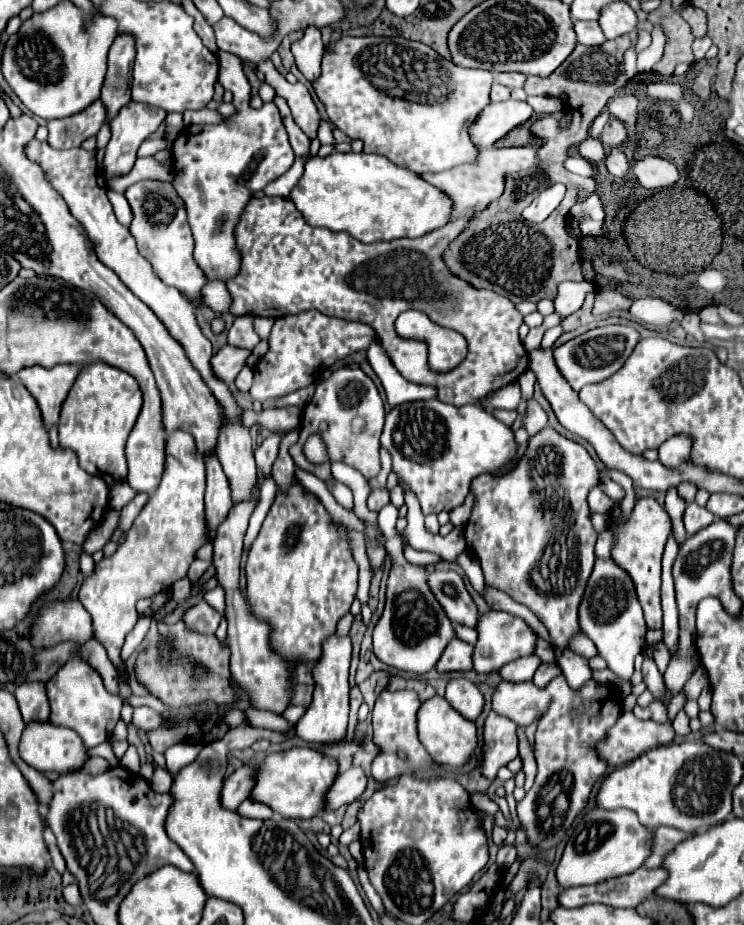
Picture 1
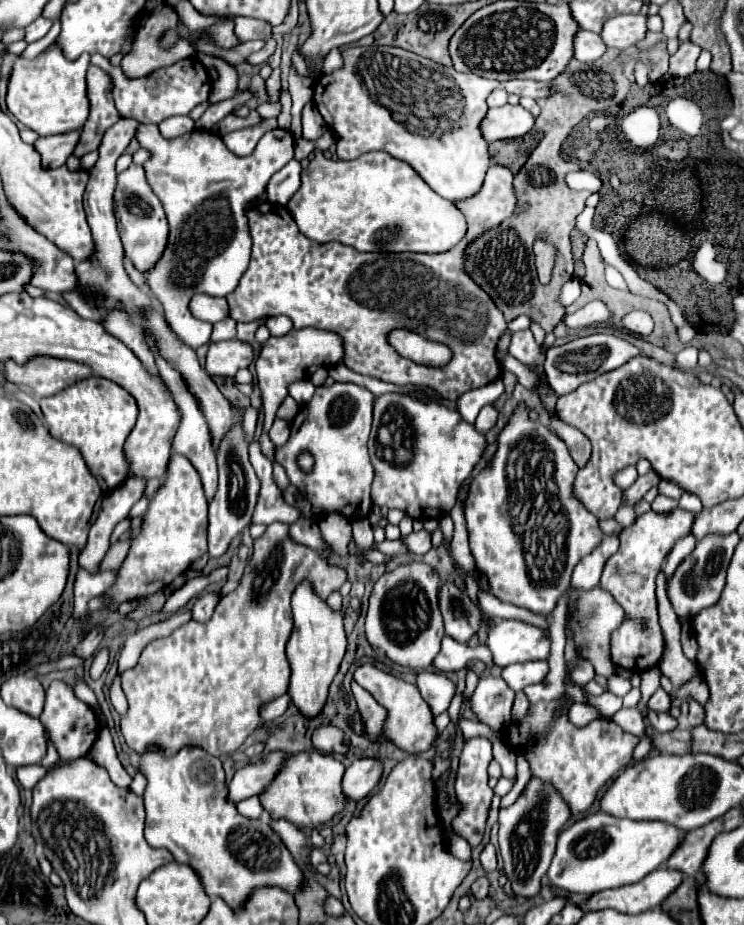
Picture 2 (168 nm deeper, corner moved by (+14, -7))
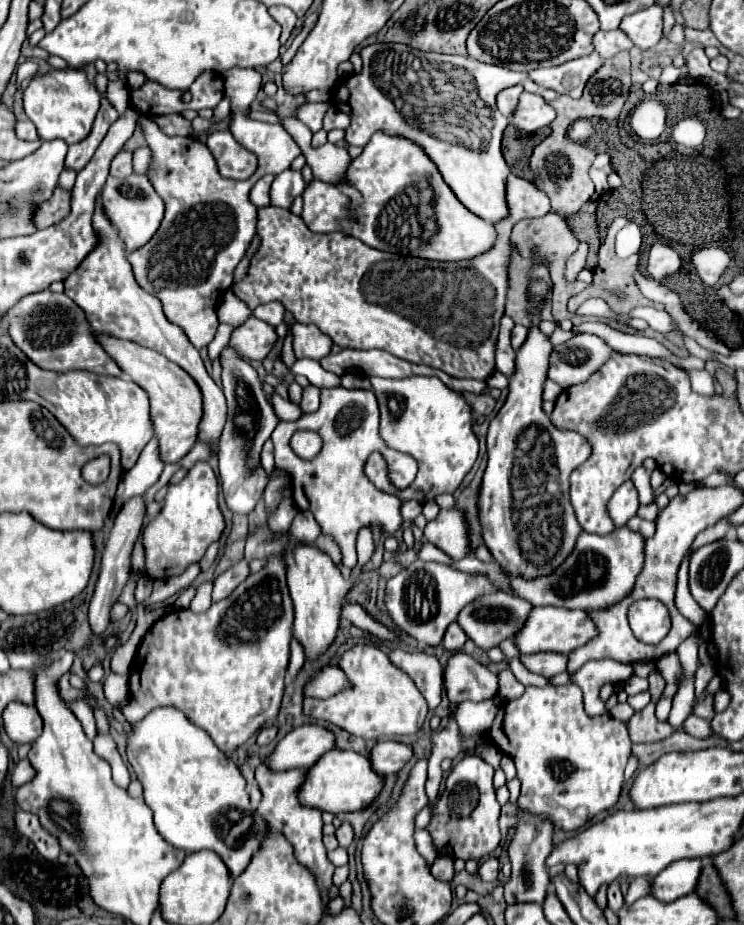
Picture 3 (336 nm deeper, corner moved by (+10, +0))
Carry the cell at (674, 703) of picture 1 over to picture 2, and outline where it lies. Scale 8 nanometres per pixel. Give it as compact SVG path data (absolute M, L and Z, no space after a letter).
M647 736L642 737L640 739L640 742L634 749L633 759L635 761L644 759L651 752L652 749L652 740Z

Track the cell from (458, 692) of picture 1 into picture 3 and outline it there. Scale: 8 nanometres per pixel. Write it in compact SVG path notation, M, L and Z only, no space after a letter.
M394 648L388 652L388 658L394 666L402 668L416 684L420 694L426 698L428 708L436 708L440 704L442 696L442 666L436 660L436 656L424 654L424 652L406 652L400 648Z

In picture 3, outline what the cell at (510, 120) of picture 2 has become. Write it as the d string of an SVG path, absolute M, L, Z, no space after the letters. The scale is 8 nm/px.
M524 92L512 116L512 124L520 130L536 132L538 128L548 126L554 120L554 116L556 116L554 108L550 108L550 104L540 94Z

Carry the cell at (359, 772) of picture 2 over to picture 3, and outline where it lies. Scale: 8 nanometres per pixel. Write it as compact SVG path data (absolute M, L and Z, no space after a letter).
M396 740L378 742L372 750L372 768L376 772L382 772L384 776L396 774L404 768L404 764L414 756L414 748L410 744L402 744Z

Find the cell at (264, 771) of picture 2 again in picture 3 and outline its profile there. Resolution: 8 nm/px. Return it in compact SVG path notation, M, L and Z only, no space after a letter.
M304 724L282 738L276 750L268 756L272 770L310 768L320 756L336 748L336 734L318 724Z

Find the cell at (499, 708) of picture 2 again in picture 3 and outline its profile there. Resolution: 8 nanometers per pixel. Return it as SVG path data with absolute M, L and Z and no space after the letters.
M454 652L444 666L444 690L450 702L480 702L498 692L498 676L466 652Z

